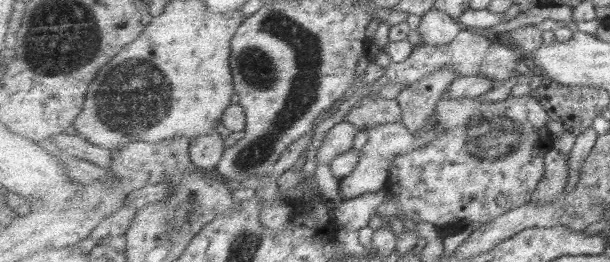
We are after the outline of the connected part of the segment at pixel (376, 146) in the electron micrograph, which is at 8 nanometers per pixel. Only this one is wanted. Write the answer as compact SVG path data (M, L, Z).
M399 123L389 125L377 125L377 127L367 129L368 141L361 150L362 156L359 160L359 166L351 175L341 179L339 189L341 190L342 200L355 199L364 193L373 193L379 190L385 190L388 186L389 169L397 156L407 155L415 149L426 146L426 142L432 138L432 132L429 137L419 139L415 137L407 127Z

